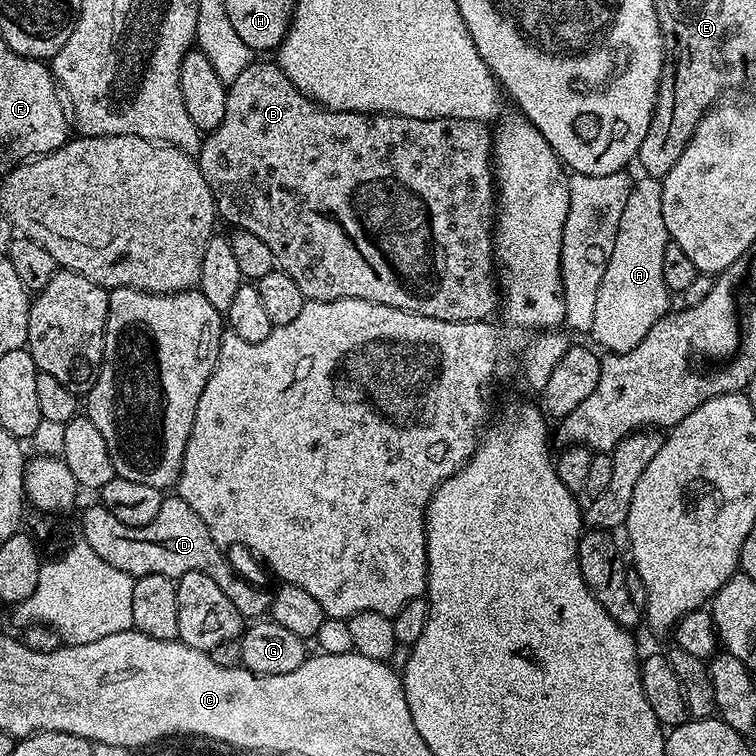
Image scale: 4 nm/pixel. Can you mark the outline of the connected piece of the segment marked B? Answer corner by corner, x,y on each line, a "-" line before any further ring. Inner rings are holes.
254,62
234,78
234,82
227,85
226,94
226,118
213,131
203,137
198,163
202,170
202,178
206,178
206,186
210,186
210,194
214,194
216,210
221,221
233,224
233,229
254,234
254,238
262,238
266,246
270,246
270,254
274,254
276,267
290,278
294,278
298,290
302,290
305,300
340,300
346,298
358,298
366,302
378,302
382,306
394,306
398,310
406,310
414,314
422,314
426,318
438,318
439,320
453,320
454,322
466,322
467,320
488,320
491,312
498,308
498,276
494,271
494,217
498,211
498,200
494,195
494,161
492,158
493,133
489,125
482,120
467,120
466,118
434,118
423,120
422,118
406,118
405,116
390,116
387,114
373,114
370,112
336,112
332,108
326,108
316,103
286,78
286,74
280,69
279,63
260,64

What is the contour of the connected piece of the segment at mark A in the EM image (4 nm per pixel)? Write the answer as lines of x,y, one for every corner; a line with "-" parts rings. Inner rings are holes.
641,175
633,183
626,210
622,213
613,253
595,301
594,324
590,333
609,353
629,352
642,342
645,333
661,316
669,315
670,293
662,278
662,257
670,242
662,219
663,183
657,177

